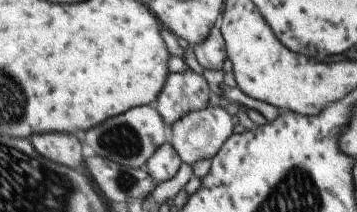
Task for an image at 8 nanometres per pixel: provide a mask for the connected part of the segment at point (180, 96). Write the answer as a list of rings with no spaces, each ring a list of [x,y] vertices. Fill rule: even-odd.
[[[187,68],[181,73],[168,75],[168,82],[156,99],[155,106],[165,123],[173,127],[192,111],[204,110],[209,106],[210,93],[213,91],[207,78]]]

